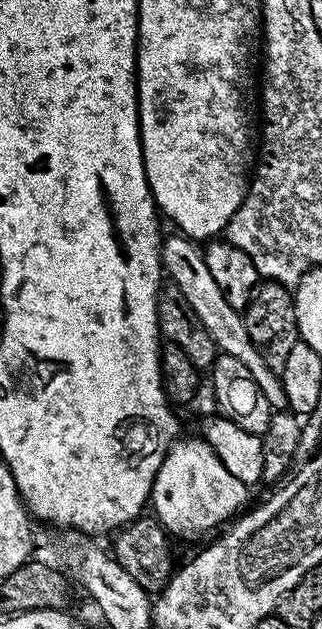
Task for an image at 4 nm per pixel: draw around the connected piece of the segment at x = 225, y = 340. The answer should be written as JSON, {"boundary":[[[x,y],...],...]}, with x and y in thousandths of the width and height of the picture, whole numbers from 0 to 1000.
{"boundary":[[[547,370],[537,380],[512,378],[503,386],[503,431],[528,445],[528,450],[550,455],[562,463],[562,472],[578,483],[581,493],[602,502],[606,512],[634,523],[637,529],[671,547],[693,563],[733,569],[761,583],[783,604],[807,614],[814,626],[845,650],[891,649],[888,625],[873,598],[854,590],[842,590],[826,580],[820,566],[783,544],[776,529],[758,515],[758,502],[745,494],[733,496],[708,483],[708,475],[696,471],[699,458],[677,447],[665,447],[661,436],[643,426],[637,404],[599,382],[568,372]]]}

